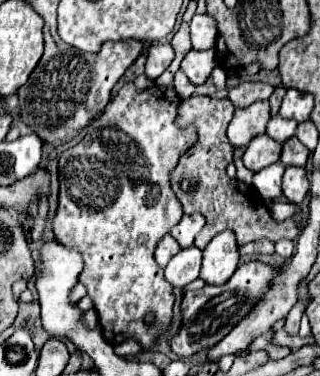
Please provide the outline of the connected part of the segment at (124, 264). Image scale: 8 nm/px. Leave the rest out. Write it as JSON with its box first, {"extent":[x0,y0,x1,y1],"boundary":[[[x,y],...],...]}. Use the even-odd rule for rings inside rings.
{"extent":[52,82,198,350],"boundary":[[[126,82],[108,102],[104,112],[90,120],[84,136],[76,146],[60,152],[58,158],[58,210],[52,220],[52,230],[66,246],[76,246],[84,256],[80,282],[88,288],[88,296],[98,312],[100,328],[110,344],[120,344],[126,338],[138,338],[148,350],[162,328],[170,324],[174,294],[164,278],[164,270],[154,260],[154,248],[164,234],[182,218],[182,206],[170,188],[170,174],[180,156],[196,144],[198,132],[194,126],[180,128],[176,124],[180,96],[174,88],[152,86],[138,90],[134,82]],[[154,312],[156,324],[146,326],[144,314]]]}

